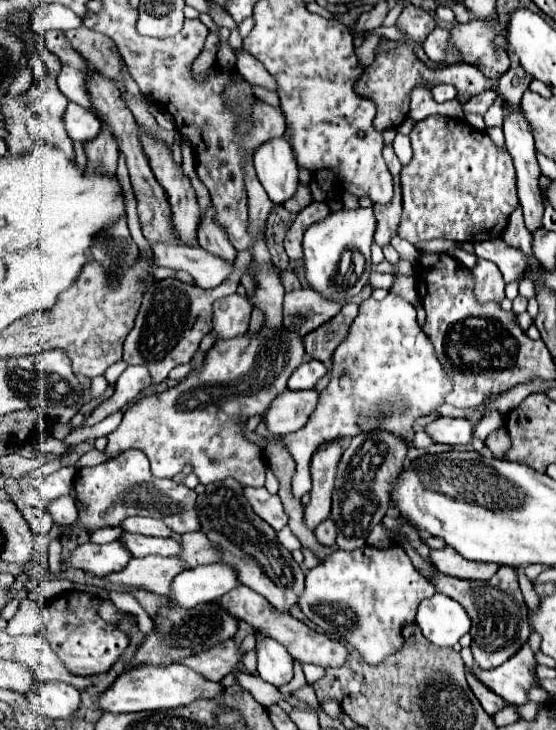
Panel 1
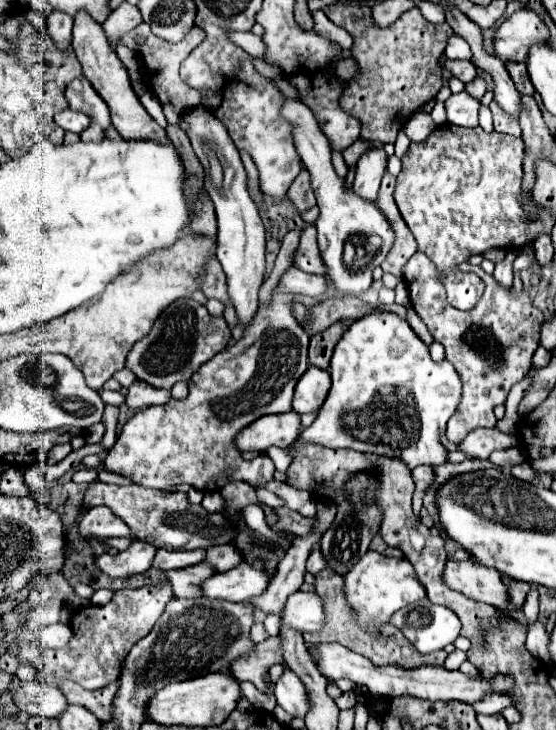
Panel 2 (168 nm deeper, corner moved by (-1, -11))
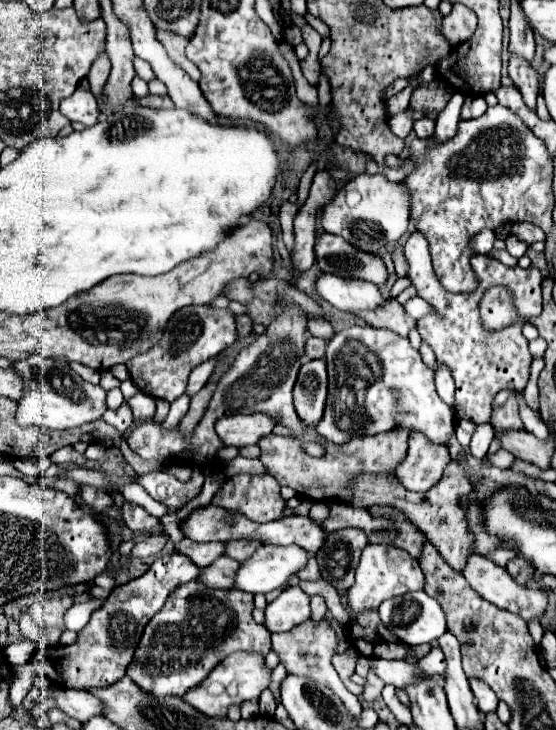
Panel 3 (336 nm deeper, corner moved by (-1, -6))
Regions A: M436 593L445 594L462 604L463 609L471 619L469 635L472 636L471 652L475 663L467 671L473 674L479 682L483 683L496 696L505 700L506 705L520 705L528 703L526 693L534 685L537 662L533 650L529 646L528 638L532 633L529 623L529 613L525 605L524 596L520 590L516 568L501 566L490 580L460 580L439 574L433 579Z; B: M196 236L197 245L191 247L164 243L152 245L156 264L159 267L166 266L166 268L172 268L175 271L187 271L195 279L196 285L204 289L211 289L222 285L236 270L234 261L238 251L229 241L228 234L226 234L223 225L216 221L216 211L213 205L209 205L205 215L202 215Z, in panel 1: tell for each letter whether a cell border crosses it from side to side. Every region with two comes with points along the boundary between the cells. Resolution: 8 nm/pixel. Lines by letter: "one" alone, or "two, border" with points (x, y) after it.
A: two, border (526, 643), (499, 665), (488, 668), (474, 665)
B: two, border (197, 245), (200, 245), (206, 251), (218, 255), (222, 259), (233, 262)

